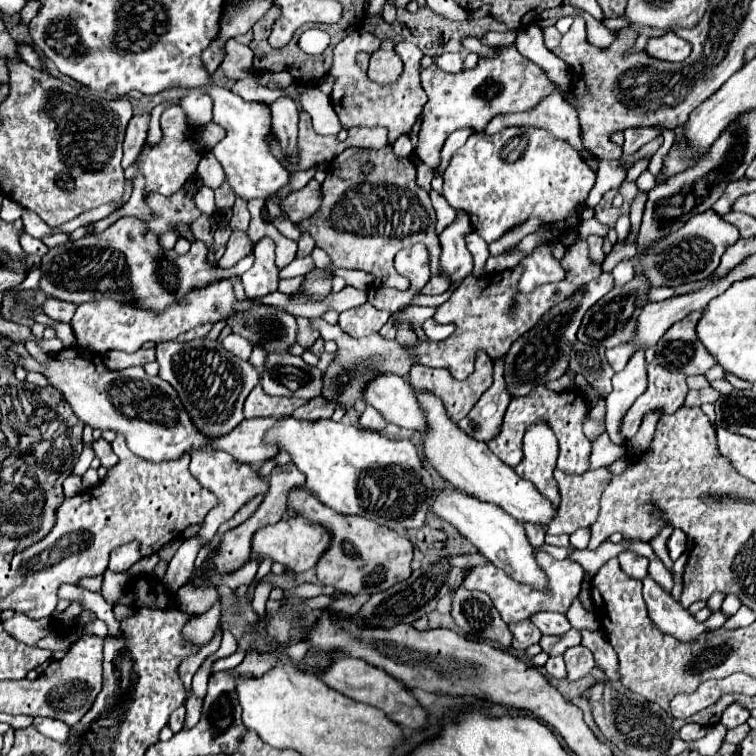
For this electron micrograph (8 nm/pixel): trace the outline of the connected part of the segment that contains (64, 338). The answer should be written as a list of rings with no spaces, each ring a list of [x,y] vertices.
[[[59,322],[54,324],[53,328],[56,331],[56,336],[62,341],[65,348],[73,347],[76,344],[70,324]]]

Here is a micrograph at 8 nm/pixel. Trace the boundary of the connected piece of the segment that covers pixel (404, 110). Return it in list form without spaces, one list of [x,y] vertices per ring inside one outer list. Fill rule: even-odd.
[[[355,31],[347,35],[335,49],[333,49],[333,67],[329,75],[335,77],[335,85],[331,91],[331,103],[335,113],[339,115],[339,121],[343,129],[351,127],[387,127],[389,129],[389,143],[395,143],[395,139],[407,131],[411,131],[411,125],[419,119],[427,95],[421,87],[419,69],[421,69],[421,57],[423,53],[407,41],[401,41],[395,45],[395,53],[403,61],[403,73],[401,77],[391,85],[377,85],[367,77],[367,71],[357,65],[359,53],[373,55],[381,47],[381,41],[373,33]]]

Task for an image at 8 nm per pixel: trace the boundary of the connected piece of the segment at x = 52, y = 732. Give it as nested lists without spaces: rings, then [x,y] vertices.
[[[35,717],[35,729],[39,733],[43,733],[45,737],[49,739],[55,739],[59,743],[67,741],[67,735],[69,735],[69,725],[65,725],[63,721],[57,721],[57,719],[45,719],[45,717]]]

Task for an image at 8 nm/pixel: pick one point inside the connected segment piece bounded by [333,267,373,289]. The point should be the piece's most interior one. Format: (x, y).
(358, 280)

